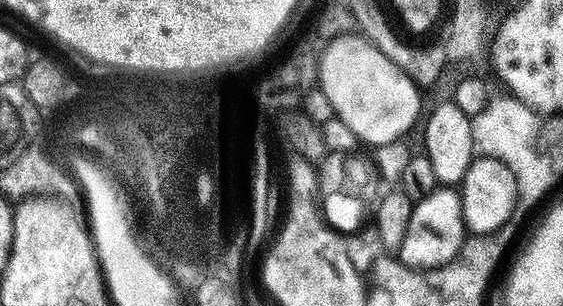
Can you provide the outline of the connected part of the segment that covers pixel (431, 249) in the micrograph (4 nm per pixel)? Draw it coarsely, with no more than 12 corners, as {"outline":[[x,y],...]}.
{"outline":[[459,193],[413,205],[398,251],[413,270],[456,257],[466,227]]}

